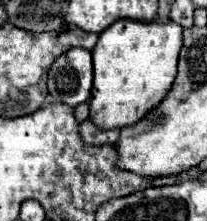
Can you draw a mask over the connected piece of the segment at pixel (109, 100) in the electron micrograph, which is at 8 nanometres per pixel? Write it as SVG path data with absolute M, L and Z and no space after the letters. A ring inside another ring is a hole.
M120 18L104 32L92 50L94 60L94 88L90 116L100 128L124 128L140 120L152 106L156 106L176 78L178 54L182 48L184 28L172 20L140 22Z

